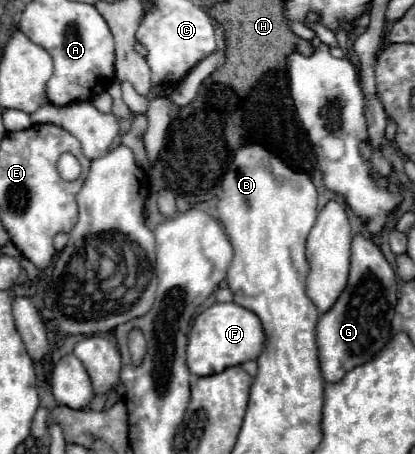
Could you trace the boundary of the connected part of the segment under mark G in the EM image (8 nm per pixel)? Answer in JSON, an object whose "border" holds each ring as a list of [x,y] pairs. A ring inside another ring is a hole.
{"border":[[[357,234],[351,244],[349,282],[335,306],[317,322],[315,338],[319,350],[319,368],[325,382],[339,382],[347,370],[363,366],[363,362],[371,362],[371,358],[383,350],[387,338],[391,338],[395,304],[397,280],[393,268],[371,240],[367,240],[363,234]]]}

